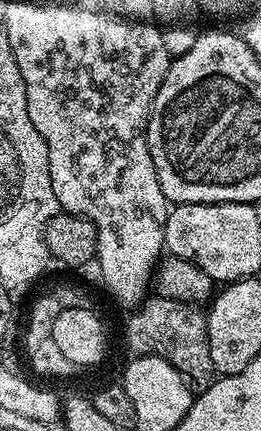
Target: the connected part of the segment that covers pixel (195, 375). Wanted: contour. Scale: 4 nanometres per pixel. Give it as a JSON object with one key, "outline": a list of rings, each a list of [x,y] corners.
{"outline":[[[148,299],[129,320],[125,328],[125,340],[133,356],[158,356],[163,358],[187,382],[195,394],[207,391],[214,382],[215,369],[209,349],[209,322],[200,307],[166,300]]]}

